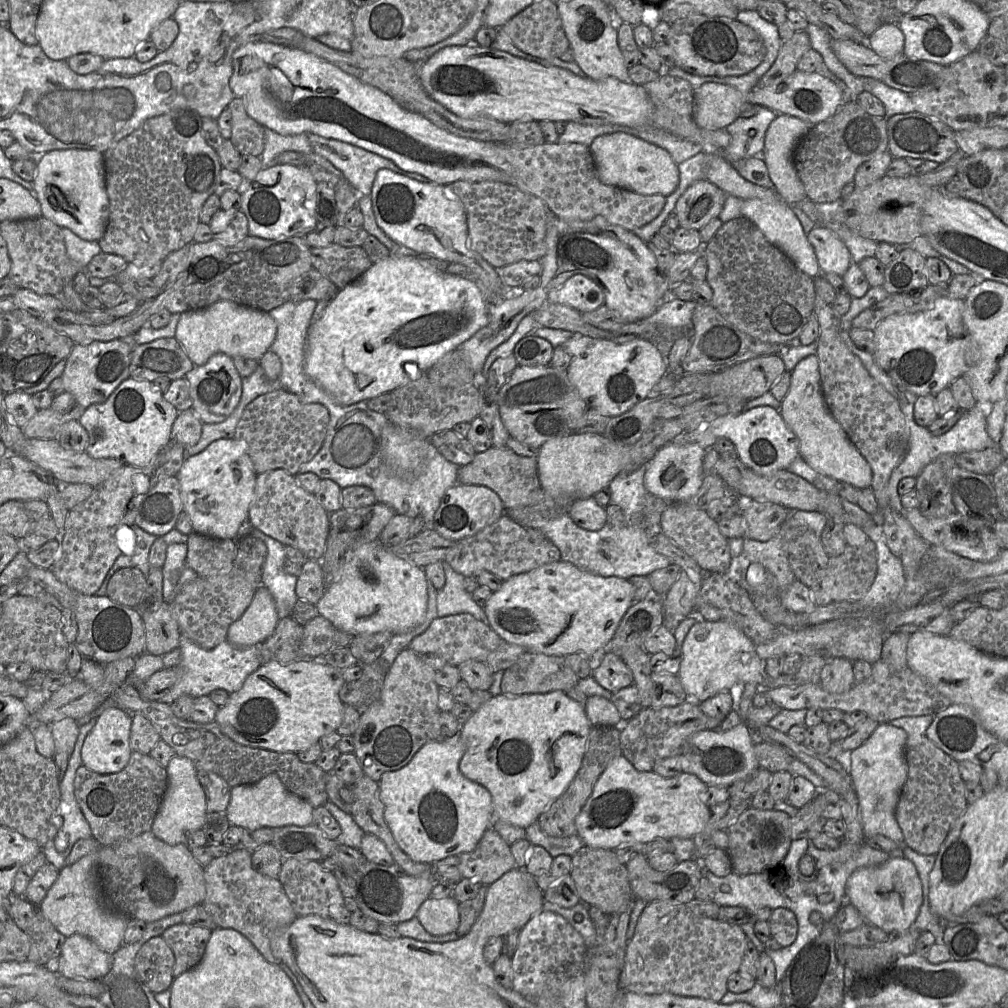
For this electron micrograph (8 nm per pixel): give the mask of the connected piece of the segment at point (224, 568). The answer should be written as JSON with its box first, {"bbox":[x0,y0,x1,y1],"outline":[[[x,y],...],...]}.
{"bbox":[186,532,237,577],"outline":[[[193,532],[188,535],[186,544],[186,565],[194,570],[198,577],[223,575],[232,570],[237,553],[237,539],[216,539]]]}

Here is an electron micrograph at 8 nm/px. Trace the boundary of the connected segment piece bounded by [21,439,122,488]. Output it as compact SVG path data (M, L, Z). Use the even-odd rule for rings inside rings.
M27 439L21 455L50 473L58 483L88 484L93 488L122 466L122 462L117 459L95 459L85 452L66 450L56 439Z

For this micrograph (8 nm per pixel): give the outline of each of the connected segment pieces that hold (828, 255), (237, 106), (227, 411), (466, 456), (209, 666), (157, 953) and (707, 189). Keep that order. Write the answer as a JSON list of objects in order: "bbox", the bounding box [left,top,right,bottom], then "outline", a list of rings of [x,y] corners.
[{"bbox":[807,225,852,276],"outline":[[[816,225],[807,239],[813,246],[822,273],[843,276],[852,263],[851,255],[845,244],[831,230]]]},{"bbox":[228,97,264,157],"outline":[[[235,97],[228,105],[232,116],[230,141],[242,154],[260,157],[264,147],[264,127],[250,117],[241,99]]]},{"bbox":[185,354,242,424],"outline":[[[224,354],[213,355],[204,365],[194,367],[185,378],[190,384],[192,409],[203,424],[214,424],[226,420],[239,404],[242,394],[242,380],[235,368],[233,358]]]},{"bbox":[430,430,476,467],"outline":[[[453,430],[437,432],[431,436],[430,441],[446,460],[459,467],[471,463],[476,455],[471,443]]]},{"bbox":[159,636,262,704],"outline":[[[180,636],[181,660],[178,665],[180,677],[171,689],[159,702],[165,704],[173,703],[182,695],[189,695],[193,699],[209,695],[215,689],[223,689],[229,694],[238,691],[252,672],[262,664],[259,645],[237,648],[227,640],[212,649],[204,649],[194,643],[186,636]]]},{"bbox":[134,936,175,994],"outline":[[[161,936],[145,942],[134,958],[134,971],[141,983],[153,994],[168,990],[174,980],[175,957]]]},{"bbox":[674,179,726,230],"outline":[[[705,179],[692,183],[674,208],[680,227],[700,230],[710,220],[718,218],[726,196],[725,192]]]}]

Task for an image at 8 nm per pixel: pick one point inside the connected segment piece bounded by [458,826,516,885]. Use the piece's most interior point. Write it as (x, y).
(491, 858)

